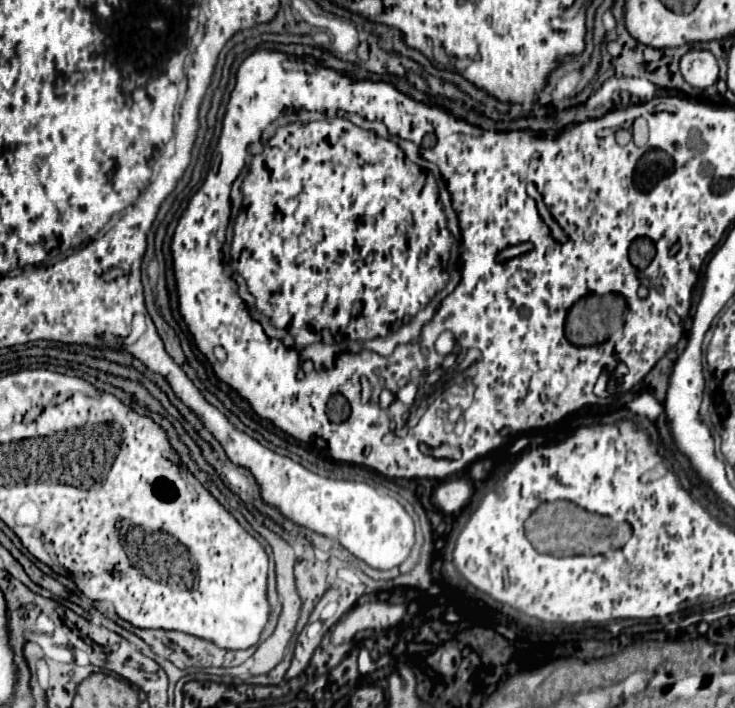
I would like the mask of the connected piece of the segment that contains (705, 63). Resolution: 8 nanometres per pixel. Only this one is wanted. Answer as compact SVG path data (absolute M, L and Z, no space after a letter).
M695 49L683 55L681 59L681 75L695 89L707 89L717 81L719 65L711 51Z

